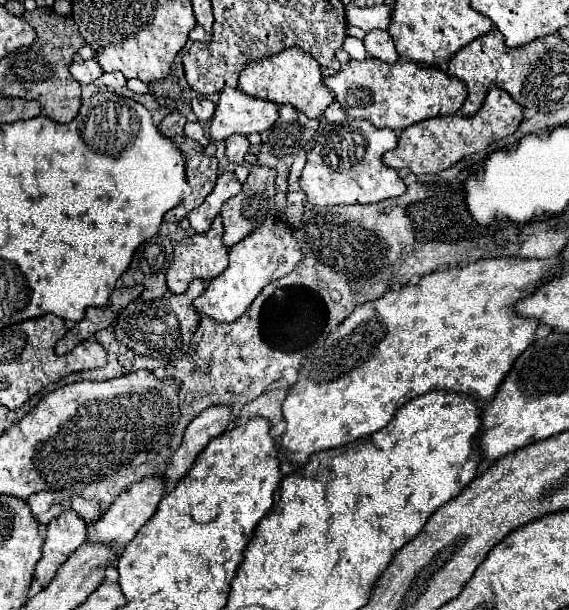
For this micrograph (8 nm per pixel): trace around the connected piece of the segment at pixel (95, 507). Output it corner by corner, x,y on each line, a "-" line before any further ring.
73,497
71,507
73,507
87,523
93,521
93,519
99,515
99,503
89,501
89,499
83,499
83,497

